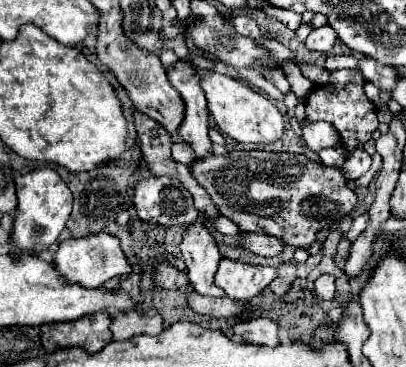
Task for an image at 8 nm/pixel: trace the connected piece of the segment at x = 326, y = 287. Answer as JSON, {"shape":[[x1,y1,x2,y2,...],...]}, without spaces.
{"shape":[[325,274,325,276,317,278,315,292,317,292,317,296,321,300,333,300,333,294,335,294,335,276]]}

